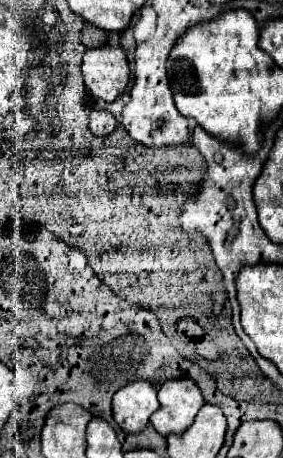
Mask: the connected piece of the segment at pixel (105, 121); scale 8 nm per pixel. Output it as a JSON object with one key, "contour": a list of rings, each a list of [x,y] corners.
{"contour":[[[91,110],[89,114],[89,130],[95,134],[95,136],[107,136],[115,130],[117,126],[117,120],[111,112],[107,110]]]}

